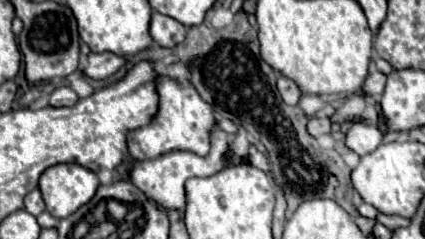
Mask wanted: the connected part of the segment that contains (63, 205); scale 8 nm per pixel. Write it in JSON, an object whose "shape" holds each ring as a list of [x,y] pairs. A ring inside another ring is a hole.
{"shape":[[[55,164],[39,180],[47,212],[55,218],[67,218],[87,204],[95,196],[97,186],[97,174],[79,164]]]}

